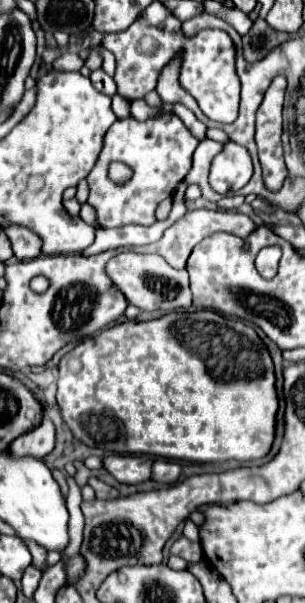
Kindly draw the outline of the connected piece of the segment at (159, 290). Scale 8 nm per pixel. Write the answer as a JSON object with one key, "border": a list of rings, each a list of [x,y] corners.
{"border":[[[117,253],[115,257],[109,259],[107,267],[107,277],[119,287],[119,291],[125,295],[125,299],[143,309],[143,311],[175,311],[175,309],[187,309],[191,307],[191,291],[189,291],[189,275],[187,271],[173,269],[171,265],[165,263],[159,255],[141,255],[141,253]]]}

